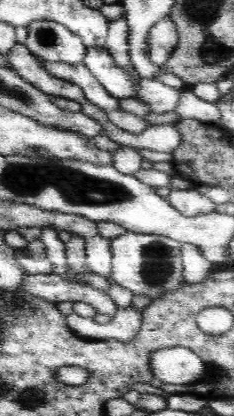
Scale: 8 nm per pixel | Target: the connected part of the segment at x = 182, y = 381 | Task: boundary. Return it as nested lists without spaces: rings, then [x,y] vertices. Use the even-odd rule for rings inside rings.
[[[186,346],[153,350],[149,363],[158,380],[180,388],[200,380],[206,373],[204,361]]]

